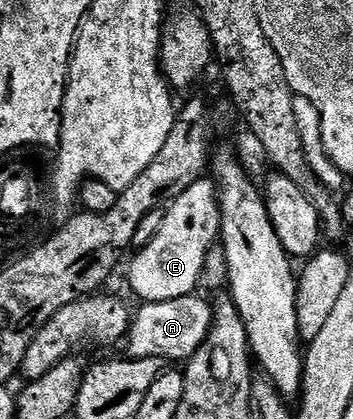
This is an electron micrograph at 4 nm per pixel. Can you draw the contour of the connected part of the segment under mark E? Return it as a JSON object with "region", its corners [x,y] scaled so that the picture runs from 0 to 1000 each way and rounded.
{"region":[[[572,425],[552,434],[521,463],[476,489],[467,518],[445,544],[445,556],[422,573],[422,585],[391,606],[365,640],[365,678],[377,697],[411,721],[462,721],[561,695],[569,647],[581,618],[618,580],[626,558],[626,482],[606,432]]]}

